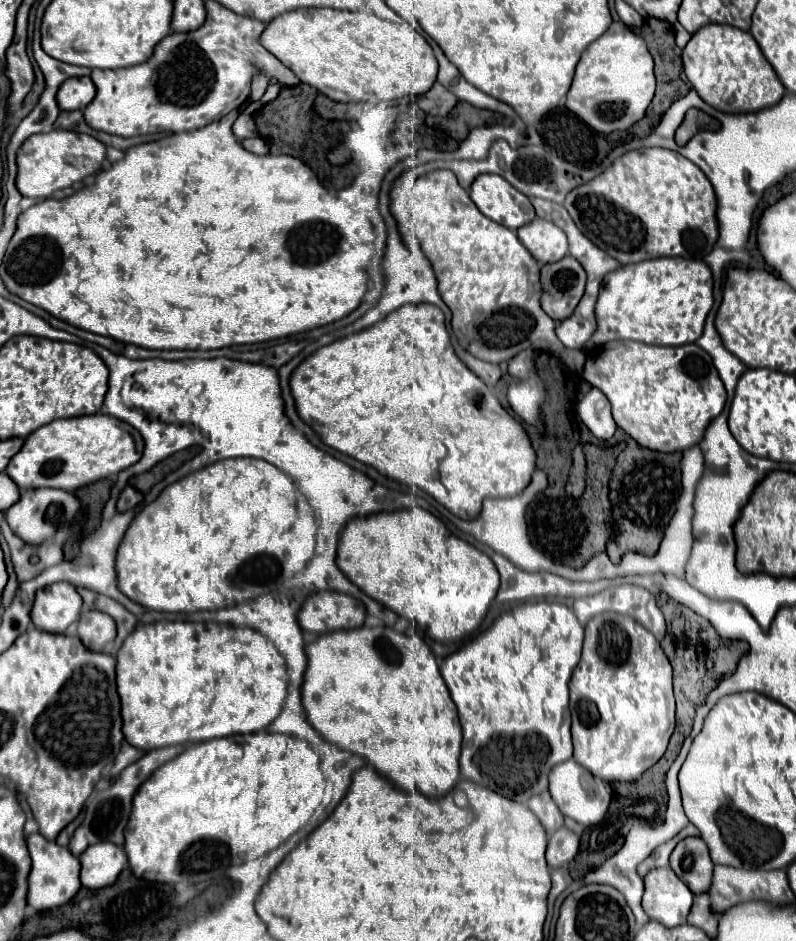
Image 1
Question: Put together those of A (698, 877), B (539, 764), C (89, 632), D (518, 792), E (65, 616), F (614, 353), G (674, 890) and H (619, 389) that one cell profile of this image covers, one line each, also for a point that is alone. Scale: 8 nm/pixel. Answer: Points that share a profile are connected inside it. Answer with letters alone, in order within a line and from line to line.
A
B D
C
E
F H
G

